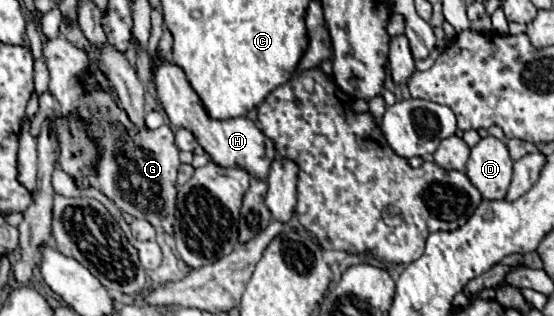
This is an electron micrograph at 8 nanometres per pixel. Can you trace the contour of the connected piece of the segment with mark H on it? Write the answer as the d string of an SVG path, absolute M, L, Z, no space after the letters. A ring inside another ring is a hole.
M160 62L158 64L158 68L154 72L154 82L156 82L158 98L160 98L162 106L164 106L170 122L174 126L188 128L196 136L200 146L210 154L210 158L218 166L228 168L228 166L236 164L236 166L246 168L254 178L266 180L270 164L276 158L276 148L274 148L274 142L268 136L264 136L262 130L258 130L256 124L248 116L228 118L228 120L210 118L206 114L202 102L200 102L200 96L194 92L190 82L186 80L184 72L178 66L174 66L172 62Z

